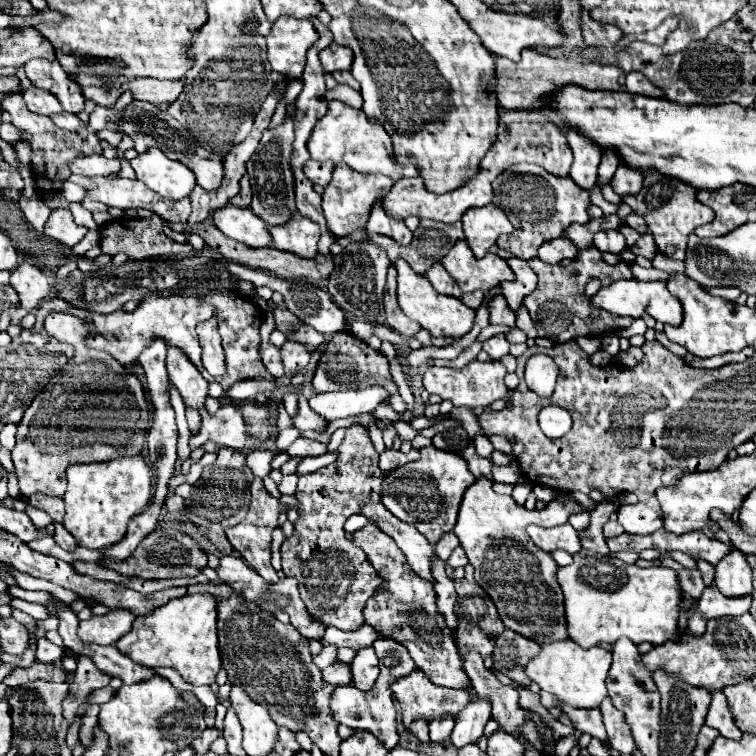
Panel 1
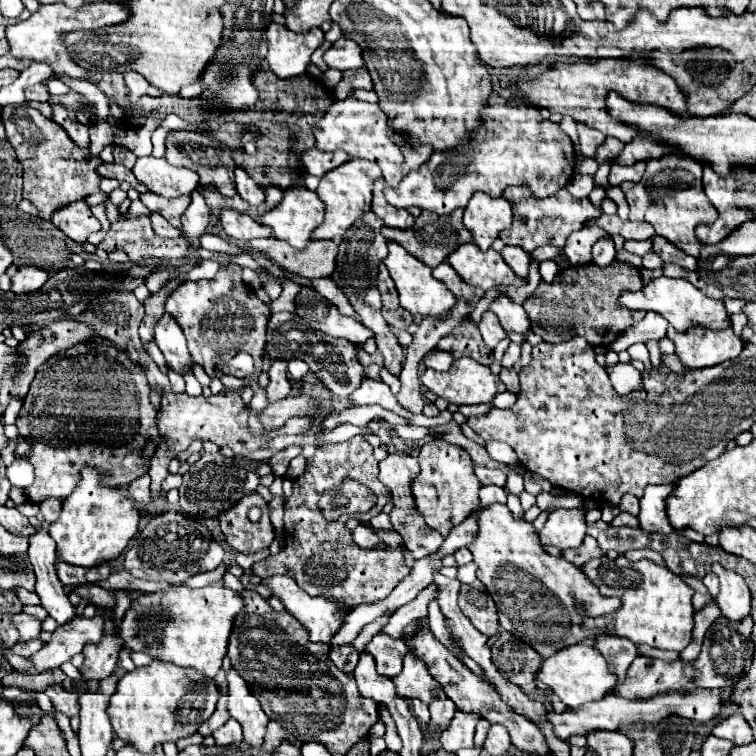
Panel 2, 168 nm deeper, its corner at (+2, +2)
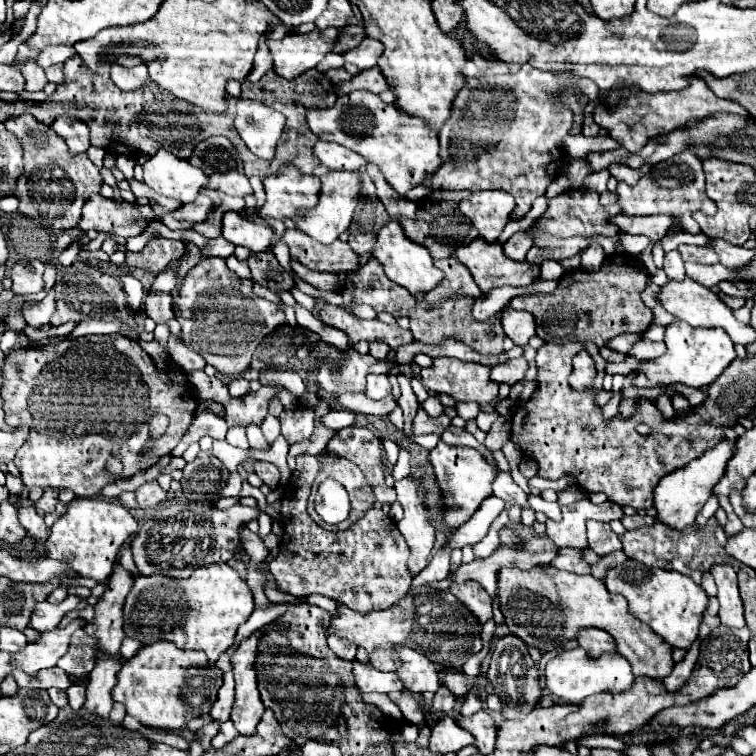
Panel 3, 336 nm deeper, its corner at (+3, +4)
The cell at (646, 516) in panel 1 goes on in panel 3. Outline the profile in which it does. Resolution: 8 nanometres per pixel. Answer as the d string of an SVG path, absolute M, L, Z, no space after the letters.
M723 438L719 444L715 444L707 452L703 452L699 458L695 458L687 466L661 478L661 482L657 484L657 488L653 492L655 494L657 520L661 520L663 524L667 524L675 530L683 530L687 524L693 524L697 512L703 508L703 504L713 494L713 484L717 484L717 480L723 476L725 462L729 462L733 458L733 452L735 452L735 442Z

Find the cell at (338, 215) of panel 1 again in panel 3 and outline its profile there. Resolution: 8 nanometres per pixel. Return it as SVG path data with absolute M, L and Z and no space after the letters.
M329 172L321 176L321 196L319 196L317 208L300 209L293 218L296 228L309 234L311 238L319 240L321 244L331 244L349 228L353 212L359 204L359 188L361 188L361 182L357 172Z

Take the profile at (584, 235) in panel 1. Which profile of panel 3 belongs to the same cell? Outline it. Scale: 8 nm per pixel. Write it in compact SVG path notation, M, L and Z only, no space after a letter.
M619 214L615 218L615 224L629 234L643 234L651 240L651 244L659 242L669 228L679 228L679 220L673 220L673 216L625 216Z

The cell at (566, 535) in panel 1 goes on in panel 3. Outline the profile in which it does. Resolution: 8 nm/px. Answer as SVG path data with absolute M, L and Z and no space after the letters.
M589 498L563 506L561 514L563 514L561 522L547 520L547 536L559 548L575 548L575 550L585 550L589 546L585 530L587 520L611 522L611 520L621 520L625 516L623 508L613 502L593 504Z

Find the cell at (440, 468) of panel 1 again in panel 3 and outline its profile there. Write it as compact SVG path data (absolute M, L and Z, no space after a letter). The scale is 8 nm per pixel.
M439 442L437 448L431 450L429 460L435 468L437 482L443 490L443 498L447 504L443 524L449 528L457 528L465 524L477 512L481 502L493 494L491 484L497 478L497 468L491 462L487 462L487 458L479 450L467 446L449 446L445 442Z

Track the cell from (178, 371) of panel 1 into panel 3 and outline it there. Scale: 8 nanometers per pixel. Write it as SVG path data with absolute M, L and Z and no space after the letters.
M149 292L145 300L145 314L155 322L167 324L175 318L173 314L173 300L169 292Z

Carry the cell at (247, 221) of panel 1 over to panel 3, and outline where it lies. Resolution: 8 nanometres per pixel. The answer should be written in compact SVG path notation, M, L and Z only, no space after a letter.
M225 212L223 216L223 236L235 246L245 246L253 254L271 250L273 230L265 224L243 220L237 212Z

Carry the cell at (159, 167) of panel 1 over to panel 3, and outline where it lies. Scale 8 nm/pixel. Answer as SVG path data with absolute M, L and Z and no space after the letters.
M161 148L143 164L143 174L145 184L153 188L157 194L177 198L183 204L193 202L199 190L205 188L209 182L209 176L201 168L191 166L187 160L175 156L165 148Z

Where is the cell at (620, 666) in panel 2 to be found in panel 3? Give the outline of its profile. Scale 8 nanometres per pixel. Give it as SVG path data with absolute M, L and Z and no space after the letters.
M581 628L577 632L577 642L591 656L601 656L603 652L615 650L615 640L605 630L599 630L599 628Z

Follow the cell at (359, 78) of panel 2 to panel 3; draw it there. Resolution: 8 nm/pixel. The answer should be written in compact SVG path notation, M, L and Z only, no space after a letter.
M375 66L375 68L363 70L361 74L353 76L349 82L341 82L341 84L337 86L337 94L339 94L339 96L345 96L345 94L349 94L349 92L353 92L353 90L369 90L369 92L375 92L375 94L379 95L388 89L389 84L387 84L381 68Z

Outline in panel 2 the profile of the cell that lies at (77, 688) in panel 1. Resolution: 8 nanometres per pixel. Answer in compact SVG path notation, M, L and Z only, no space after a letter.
M112 610L104 612L106 636L102 638L102 642L84 646L84 664L80 668L80 674L82 674L82 678L92 680L92 682L108 678L114 672L118 652L120 652L120 646L122 646L122 640L112 634L114 626L112 626L112 616L110 614L112 614Z

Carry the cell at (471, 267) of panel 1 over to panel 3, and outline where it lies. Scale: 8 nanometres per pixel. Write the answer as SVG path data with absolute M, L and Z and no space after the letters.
M475 238L471 244L457 248L455 258L471 270L471 276L475 278L481 292L505 284L527 286L539 278L537 266L531 266L529 262L509 260L503 254L503 246L499 242Z

